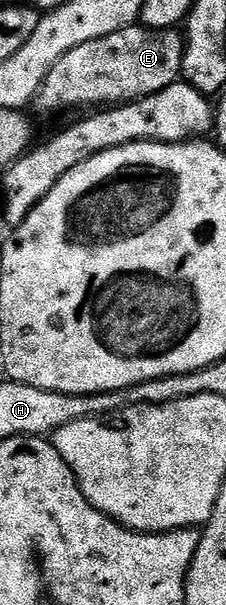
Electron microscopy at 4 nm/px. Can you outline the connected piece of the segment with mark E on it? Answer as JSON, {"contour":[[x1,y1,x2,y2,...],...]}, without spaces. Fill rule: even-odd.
{"contour":[[133,25,118,33,110,33,110,37,102,37,98,41,86,41,86,45,78,45,78,49,70,49,66,57,58,57,54,69,50,69,50,73,46,73,46,81,42,81,40,91,34,100,34,108,36,107,40,115,56,115,59,111,70,110,71,107,96,109,101,105,133,103,135,99,157,95,171,83,177,82,182,75,183,60,184,37,179,30,151,31,143,25]]}

